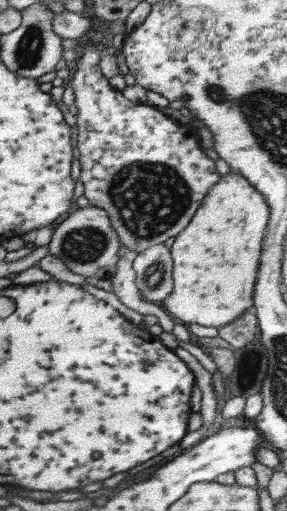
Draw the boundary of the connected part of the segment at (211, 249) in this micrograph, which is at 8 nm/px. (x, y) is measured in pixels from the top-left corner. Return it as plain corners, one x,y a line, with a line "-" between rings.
229,173
220,178
209,190
208,196
203,198
189,226
175,238
175,244
170,248
174,262
174,287
162,306
169,315
182,320
183,324
195,323
221,328
254,306
253,286
257,276
257,262
261,256
261,242
270,219
269,204
245,177

